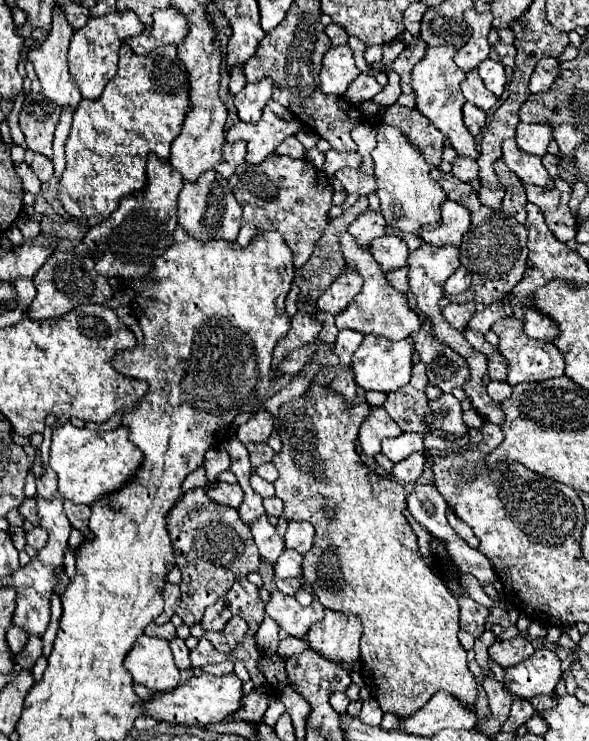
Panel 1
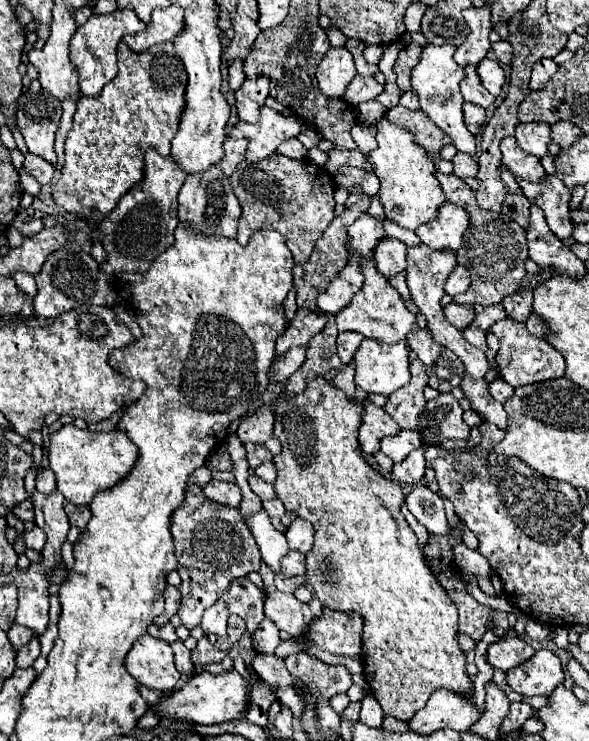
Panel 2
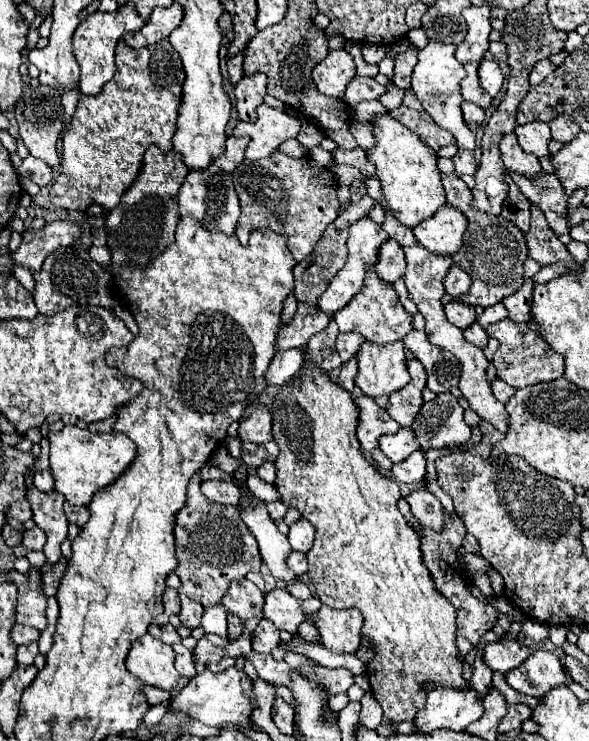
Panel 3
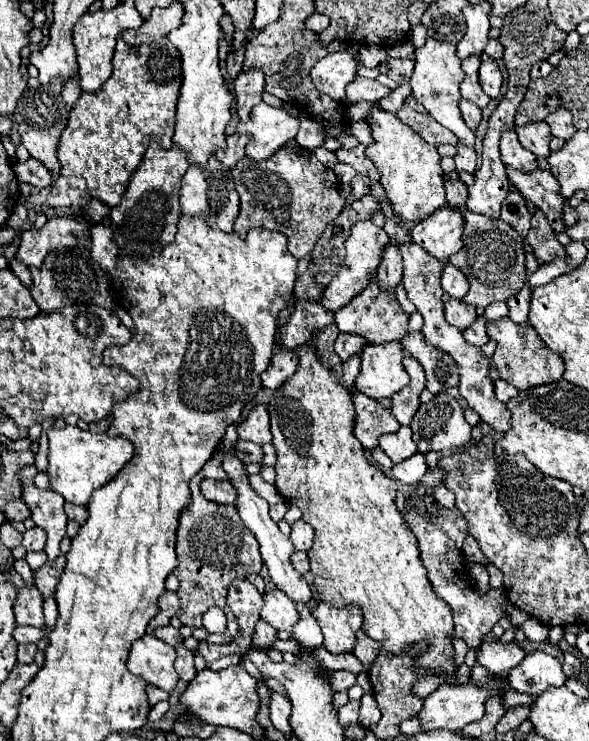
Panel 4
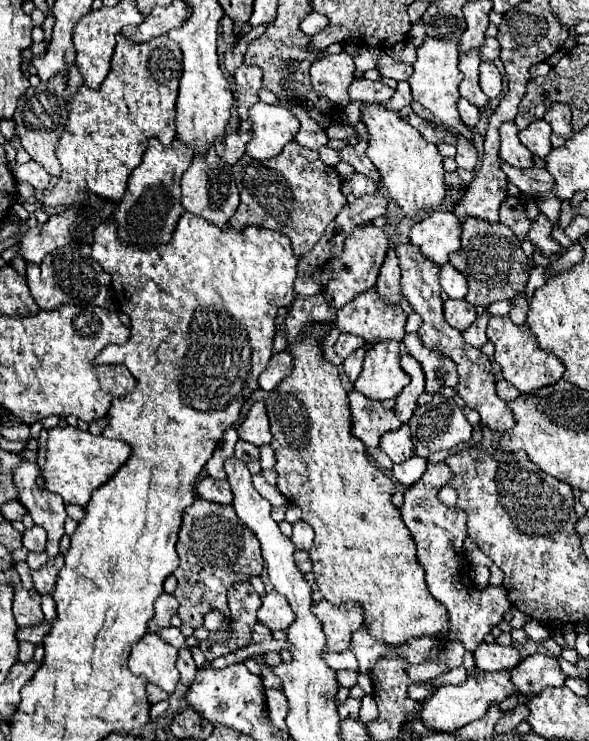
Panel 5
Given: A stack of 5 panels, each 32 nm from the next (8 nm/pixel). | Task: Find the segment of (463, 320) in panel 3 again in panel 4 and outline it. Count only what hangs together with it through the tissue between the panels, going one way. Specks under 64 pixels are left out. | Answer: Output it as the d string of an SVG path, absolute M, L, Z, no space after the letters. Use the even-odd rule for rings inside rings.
M454 298L444 304L444 312L446 312L446 320L460 330L466 330L478 318L474 306L464 304L464 300L454 300Z

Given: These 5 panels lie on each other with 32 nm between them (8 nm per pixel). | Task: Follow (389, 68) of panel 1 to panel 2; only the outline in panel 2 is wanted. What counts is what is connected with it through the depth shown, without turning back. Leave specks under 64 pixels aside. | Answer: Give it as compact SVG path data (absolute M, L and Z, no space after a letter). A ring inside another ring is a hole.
M410 42L396 58L396 64L394 64L394 72L398 74L398 86L402 92L408 92L410 90L410 72L412 68L418 64L420 60L420 54L422 54L424 46L416 44L416 42Z

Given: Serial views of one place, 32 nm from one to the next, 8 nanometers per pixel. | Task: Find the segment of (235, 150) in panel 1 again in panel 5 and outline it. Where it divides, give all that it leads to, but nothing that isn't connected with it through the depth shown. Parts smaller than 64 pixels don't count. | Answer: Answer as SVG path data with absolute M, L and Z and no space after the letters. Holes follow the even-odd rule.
M232 132L224 138L224 162L226 164L236 164L242 156L244 156L244 148L246 148L246 142L250 140L250 134L248 132Z

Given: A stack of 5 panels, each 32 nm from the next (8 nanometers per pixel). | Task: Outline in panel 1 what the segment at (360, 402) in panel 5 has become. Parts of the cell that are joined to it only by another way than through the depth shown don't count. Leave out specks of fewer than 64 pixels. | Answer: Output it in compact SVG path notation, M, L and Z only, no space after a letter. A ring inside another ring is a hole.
M374 408L372 414L360 426L358 440L360 440L362 452L366 456L376 456L376 454L380 454L380 442L384 438L398 438L400 434L402 434L402 430L388 416L388 412L384 412L382 408Z

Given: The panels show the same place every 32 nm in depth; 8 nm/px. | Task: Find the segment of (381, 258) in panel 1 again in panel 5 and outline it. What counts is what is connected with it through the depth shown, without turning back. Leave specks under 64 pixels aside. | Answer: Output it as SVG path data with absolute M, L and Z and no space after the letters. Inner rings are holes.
M388 248L388 254L380 266L376 288L382 292L388 302L400 302L400 262L394 248Z

